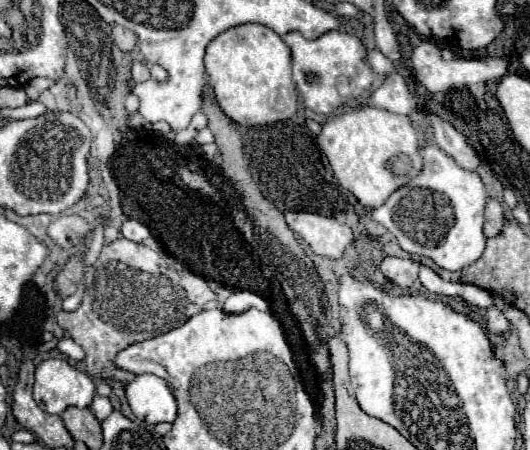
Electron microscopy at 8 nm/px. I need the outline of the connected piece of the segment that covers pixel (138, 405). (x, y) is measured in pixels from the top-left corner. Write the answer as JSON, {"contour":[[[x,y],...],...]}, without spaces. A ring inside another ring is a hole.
{"contour":[[[141,374],[125,382],[125,396],[135,418],[147,424],[173,422],[177,416],[177,400],[163,378]]]}

